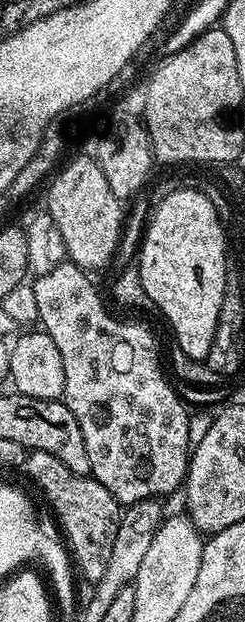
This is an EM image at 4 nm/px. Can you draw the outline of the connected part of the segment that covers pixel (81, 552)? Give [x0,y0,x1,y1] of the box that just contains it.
[24,451,120,584]

